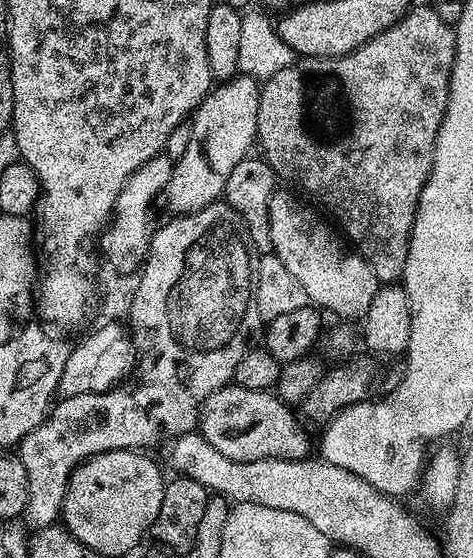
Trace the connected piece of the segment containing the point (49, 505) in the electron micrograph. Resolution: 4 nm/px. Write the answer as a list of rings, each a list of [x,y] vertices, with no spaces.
[[[131,381],[108,392],[81,394],[55,401],[41,424],[18,443],[16,453],[26,469],[30,497],[24,518],[31,522],[31,527],[52,526],[59,521],[70,474],[93,454],[150,448],[146,446],[156,445],[162,438],[162,431],[169,436],[191,433],[190,420],[176,422],[146,414],[142,406],[138,406],[136,392],[138,386]]]

